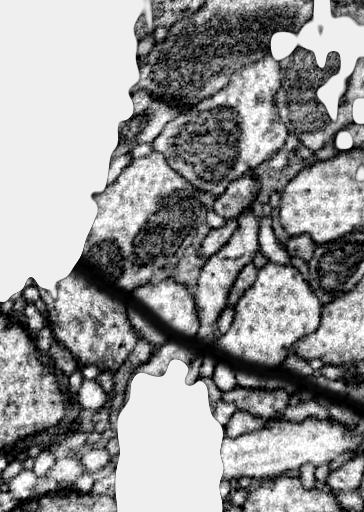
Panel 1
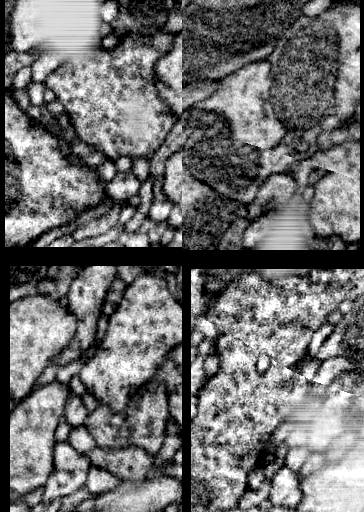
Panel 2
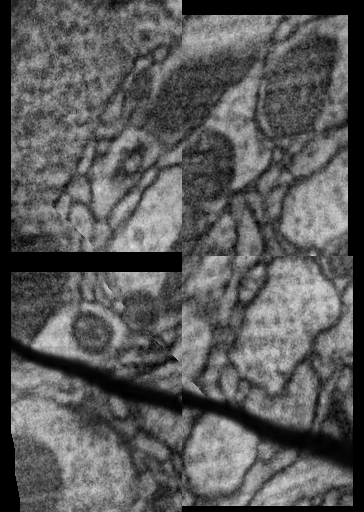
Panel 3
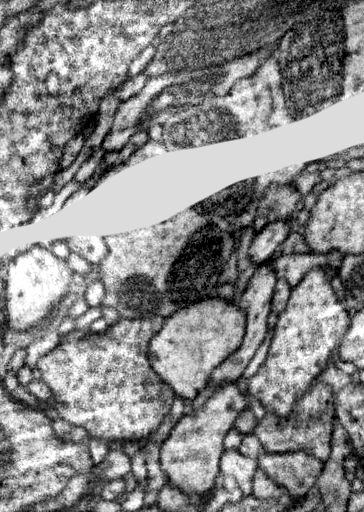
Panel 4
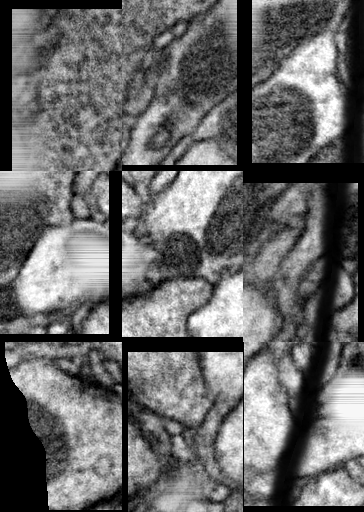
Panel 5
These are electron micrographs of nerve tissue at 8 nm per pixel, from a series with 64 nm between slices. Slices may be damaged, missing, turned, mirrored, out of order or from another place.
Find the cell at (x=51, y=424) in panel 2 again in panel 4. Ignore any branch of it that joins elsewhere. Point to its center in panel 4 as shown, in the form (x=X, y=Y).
(x=191, y=456)

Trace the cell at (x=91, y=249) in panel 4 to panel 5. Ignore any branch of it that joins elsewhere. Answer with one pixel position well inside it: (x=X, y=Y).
(x=126, y=203)

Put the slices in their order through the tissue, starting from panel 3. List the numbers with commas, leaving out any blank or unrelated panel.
3, 5, 1, 2, 4

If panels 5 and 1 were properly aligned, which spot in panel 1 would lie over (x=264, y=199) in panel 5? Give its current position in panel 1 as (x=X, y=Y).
(x=204, y=199)

